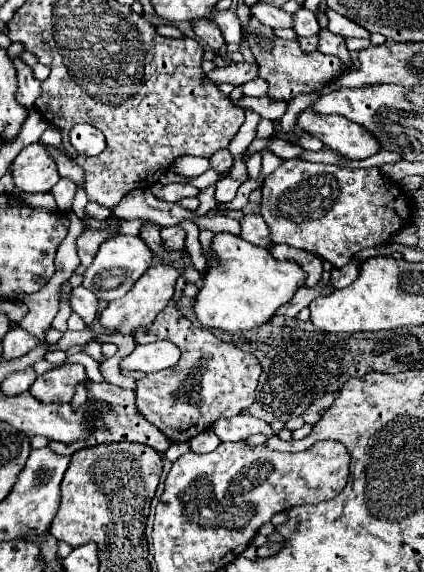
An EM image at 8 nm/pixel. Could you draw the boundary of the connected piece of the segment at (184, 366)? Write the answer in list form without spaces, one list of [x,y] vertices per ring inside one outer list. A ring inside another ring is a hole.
[[[177,264],[171,265],[180,273],[174,298],[170,306],[166,306],[166,310],[158,314],[150,330],[140,330],[138,334],[134,334],[134,341],[136,344],[148,344],[168,340],[180,348],[182,356],[176,366],[160,370],[156,374],[146,374],[144,380],[136,382],[136,408],[150,424],[158,426],[168,436],[168,440],[188,442],[194,434],[208,430],[212,426],[210,422],[244,412],[256,398],[256,386],[262,368],[252,354],[216,338],[206,328],[194,326],[180,314],[180,310],[176,308],[176,298],[185,287],[185,278]]]

